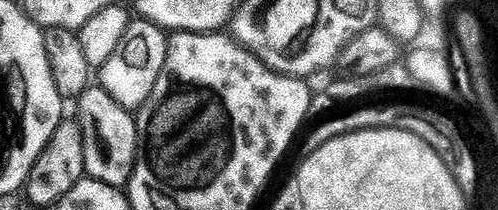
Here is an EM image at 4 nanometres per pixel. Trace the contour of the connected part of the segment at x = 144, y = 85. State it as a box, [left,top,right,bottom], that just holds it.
[99,17,169,112]

